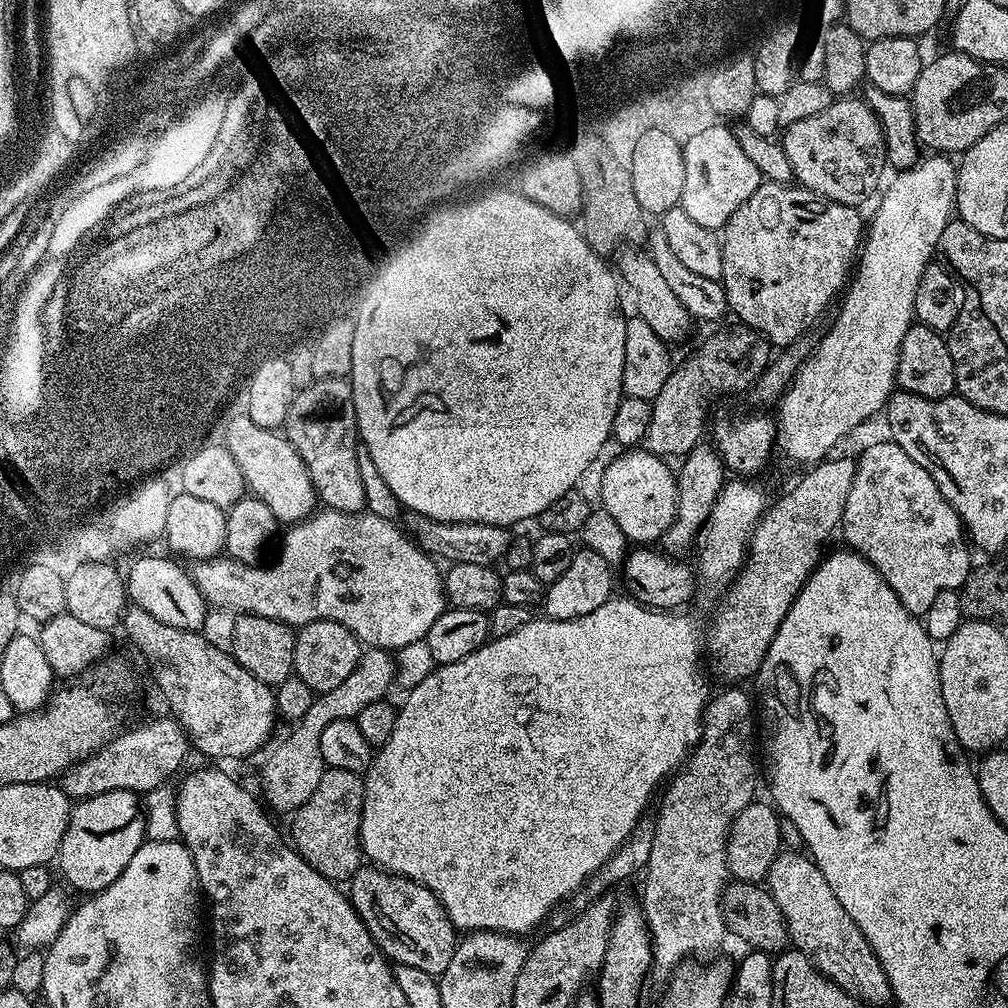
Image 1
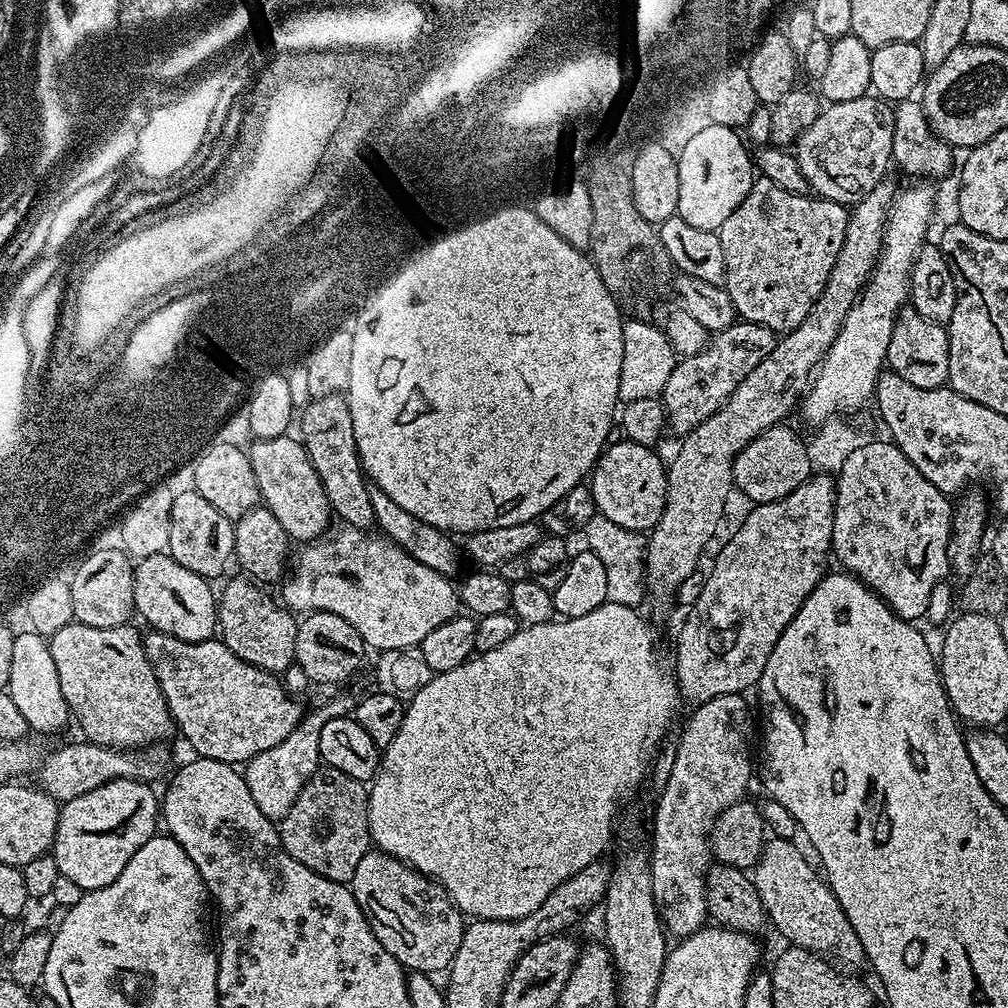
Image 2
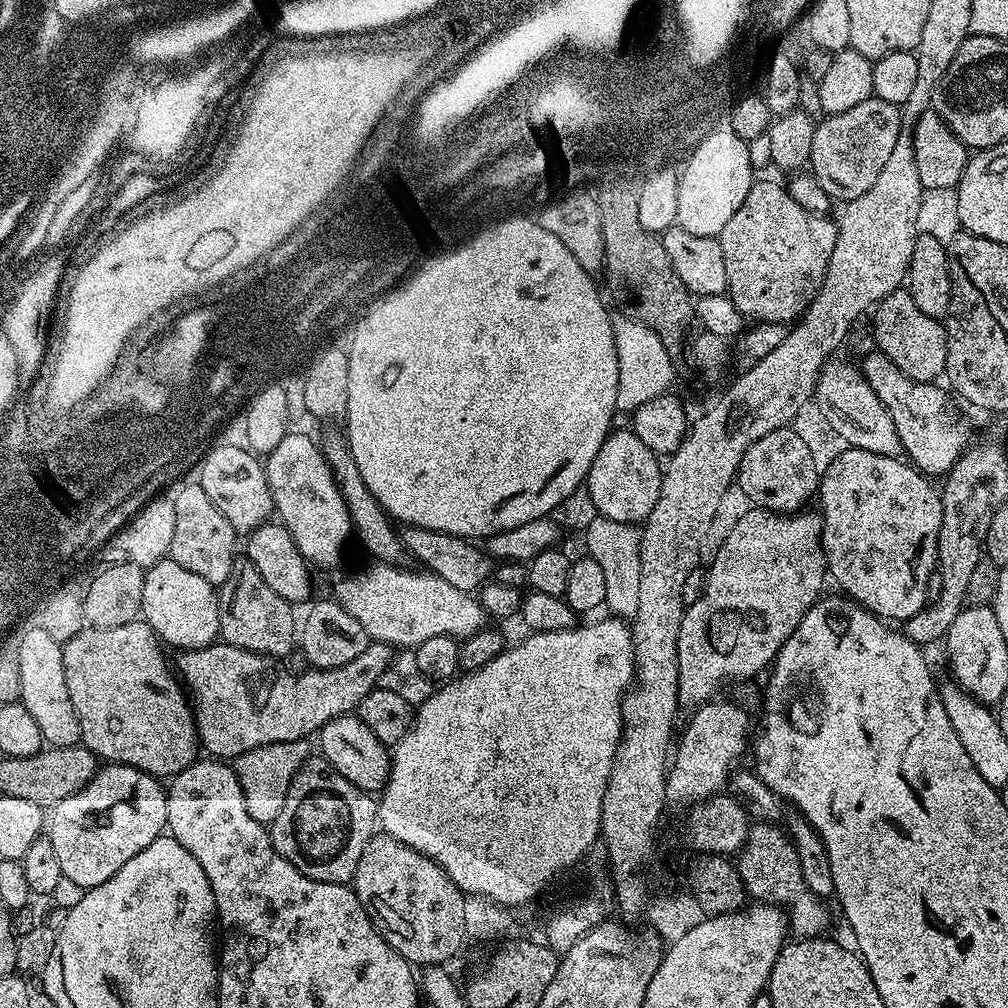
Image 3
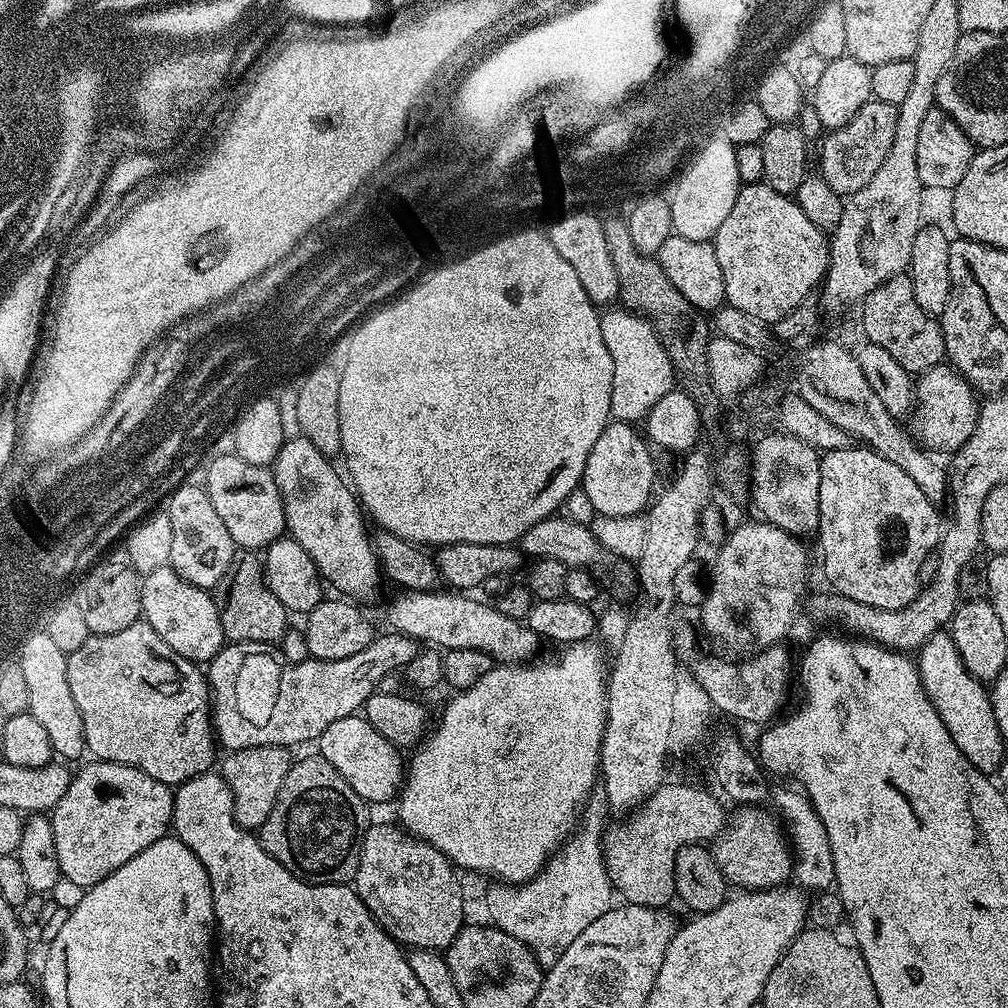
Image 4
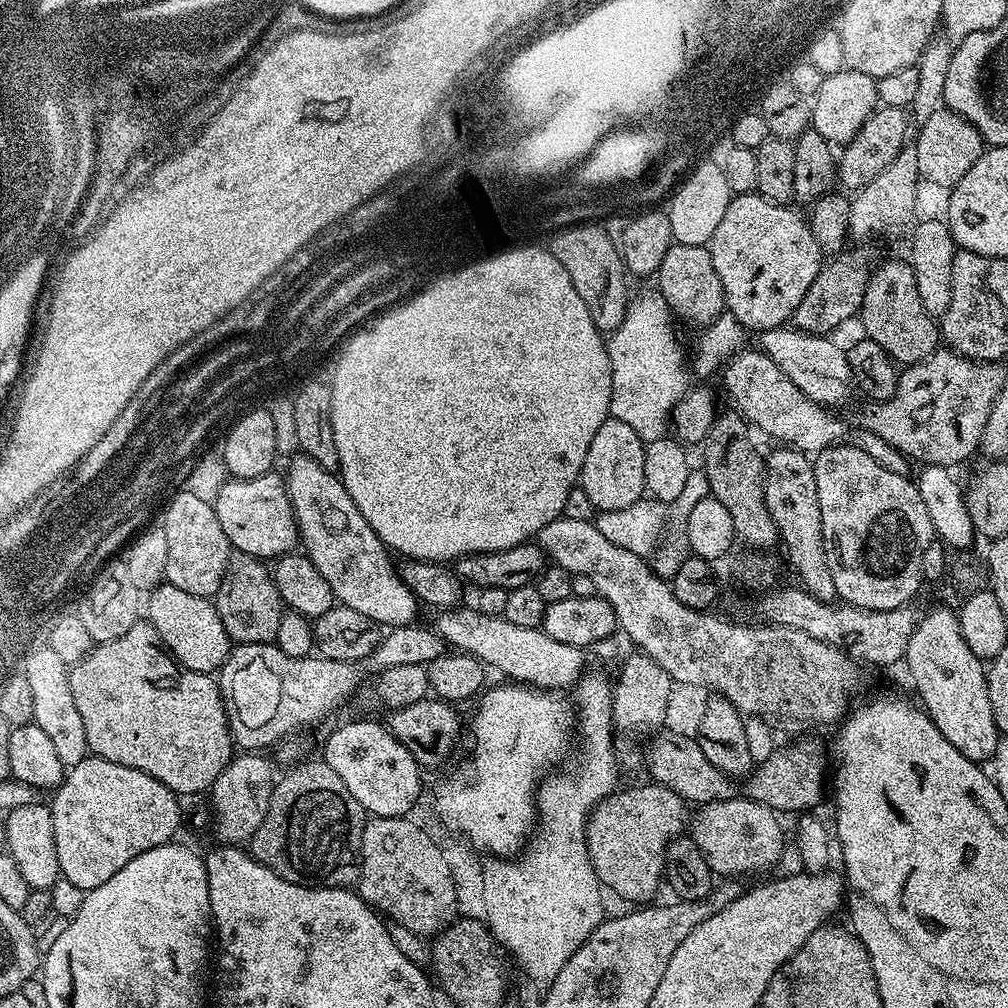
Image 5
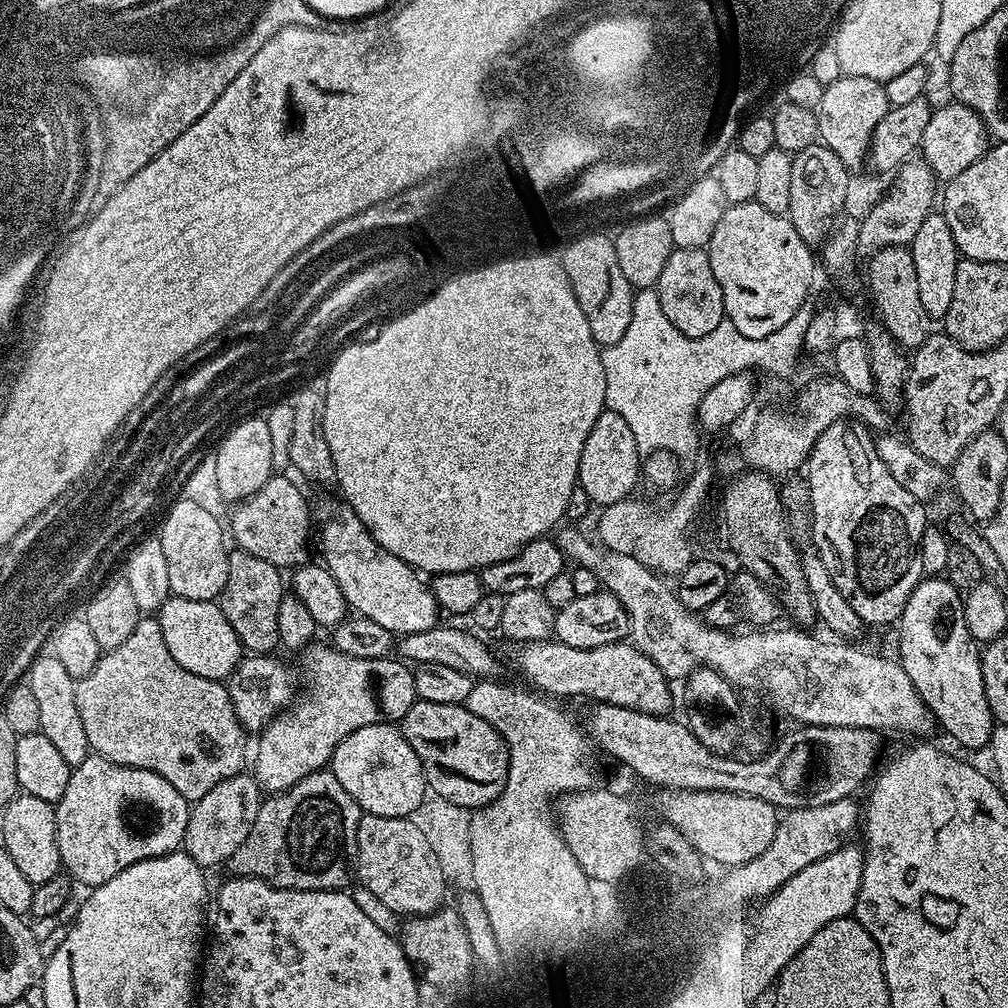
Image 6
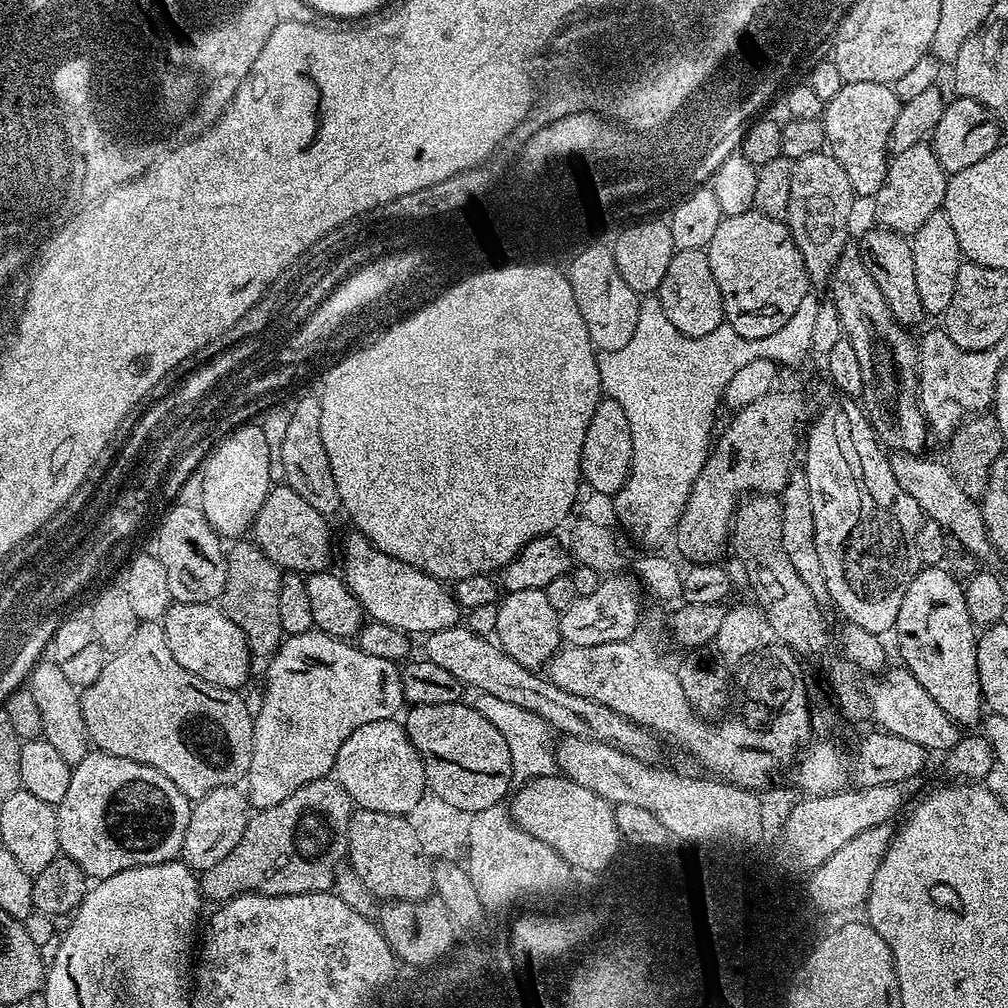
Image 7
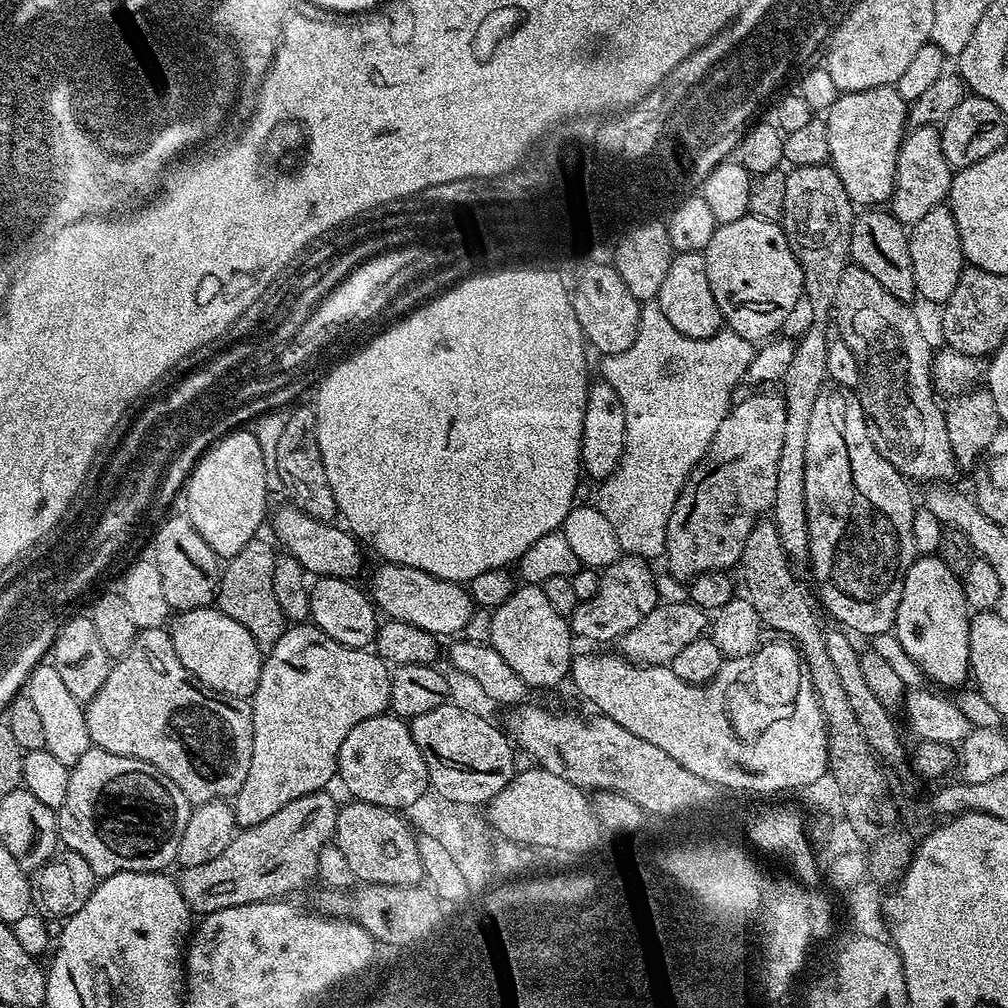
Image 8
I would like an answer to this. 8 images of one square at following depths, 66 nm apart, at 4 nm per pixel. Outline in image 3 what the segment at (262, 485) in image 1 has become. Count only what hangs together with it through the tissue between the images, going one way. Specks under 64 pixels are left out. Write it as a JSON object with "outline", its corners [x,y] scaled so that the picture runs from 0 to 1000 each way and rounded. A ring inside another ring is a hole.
{"outline":[[[287,428],[286,432],[272,442],[272,446],[265,449],[260,463],[264,474],[266,475],[266,492],[270,500],[274,503],[277,519],[281,520],[283,526],[292,534],[298,549],[307,561],[322,560],[323,563],[329,563],[341,552],[341,543],[345,540],[345,535],[350,535],[351,529],[347,510],[343,506],[343,500],[339,490],[335,486],[333,476],[329,473],[329,464],[321,454],[318,441],[313,440],[302,429]]]}

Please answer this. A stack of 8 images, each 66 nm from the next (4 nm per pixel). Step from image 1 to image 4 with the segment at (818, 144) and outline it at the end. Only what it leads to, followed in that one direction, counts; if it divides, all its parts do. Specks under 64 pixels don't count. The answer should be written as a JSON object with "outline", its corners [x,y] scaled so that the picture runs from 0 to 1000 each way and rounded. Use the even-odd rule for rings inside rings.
{"outline":[[[864,98],[859,105],[852,109],[839,123],[839,125],[831,128],[824,128],[817,136],[813,149],[813,173],[817,179],[829,191],[834,194],[842,194],[849,191],[867,177],[868,170],[875,165],[875,161],[879,159],[880,150],[883,149],[884,142],[887,141],[887,132],[890,129],[890,107],[888,103],[877,102],[874,99]]]}

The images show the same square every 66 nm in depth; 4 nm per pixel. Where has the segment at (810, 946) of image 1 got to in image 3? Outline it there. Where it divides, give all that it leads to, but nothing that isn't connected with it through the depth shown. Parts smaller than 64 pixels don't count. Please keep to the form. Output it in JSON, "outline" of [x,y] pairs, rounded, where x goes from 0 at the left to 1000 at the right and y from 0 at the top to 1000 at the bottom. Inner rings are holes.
{"outline":[[[750,815],[743,820],[742,836],[728,853],[738,884],[747,894],[769,897],[777,902],[787,930],[813,930],[821,917],[821,901],[802,882],[802,873],[794,862],[794,849],[789,839],[778,830],[777,823],[770,820],[774,819],[766,815]]]}

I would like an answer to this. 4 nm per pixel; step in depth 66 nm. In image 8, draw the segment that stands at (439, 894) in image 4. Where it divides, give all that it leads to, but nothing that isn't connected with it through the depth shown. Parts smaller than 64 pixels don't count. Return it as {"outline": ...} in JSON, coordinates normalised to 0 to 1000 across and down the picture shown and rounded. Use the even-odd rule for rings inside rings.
{"outline":[[[350,793],[344,797],[337,802],[333,813],[331,839],[339,843],[354,874],[400,881],[416,878],[422,868],[410,818],[396,805],[388,802]]]}

